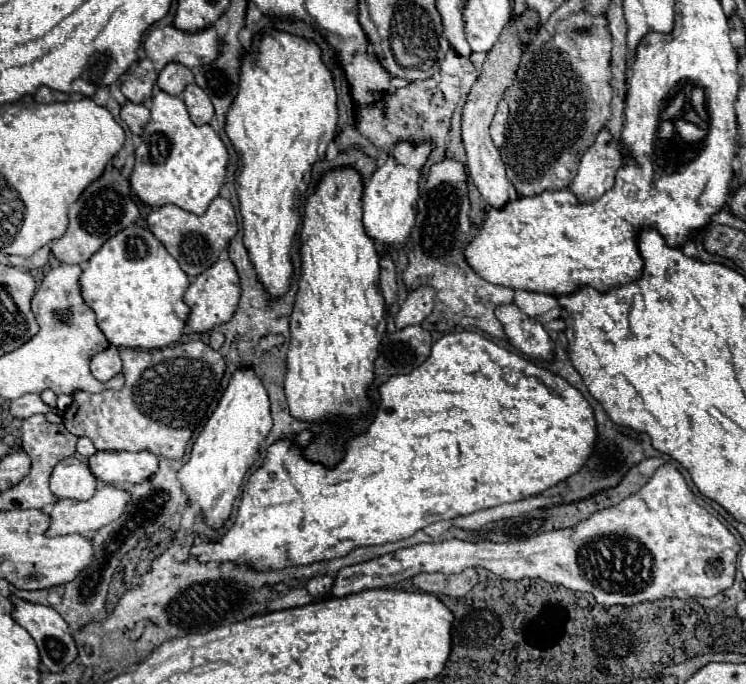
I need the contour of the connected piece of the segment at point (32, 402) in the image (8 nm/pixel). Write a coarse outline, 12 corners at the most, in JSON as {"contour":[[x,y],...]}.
{"contour":[[31,393],[11,401],[13,417],[27,419],[35,413],[63,415]]}

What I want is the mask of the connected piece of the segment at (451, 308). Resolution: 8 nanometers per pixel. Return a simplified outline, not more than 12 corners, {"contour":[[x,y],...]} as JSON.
{"contour":[[465,165],[429,169],[411,233],[409,289],[435,287],[427,331],[477,327],[507,340],[511,287],[465,259]]}

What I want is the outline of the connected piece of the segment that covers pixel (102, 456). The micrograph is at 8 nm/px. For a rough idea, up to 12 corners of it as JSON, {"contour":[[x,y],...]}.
{"contour":[[97,451],[89,469],[105,483],[143,483],[151,451]]}

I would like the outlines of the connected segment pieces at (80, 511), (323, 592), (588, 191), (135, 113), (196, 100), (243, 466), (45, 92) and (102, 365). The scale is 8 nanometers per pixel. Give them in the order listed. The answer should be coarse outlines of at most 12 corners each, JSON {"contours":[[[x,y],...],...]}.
{"contours":[[[113,485],[89,501],[59,499],[47,535],[93,535],[127,509]],[[313,577],[307,591],[313,599],[323,599],[331,593],[333,577]],[[601,129],[579,161],[571,193],[593,203],[613,187],[625,161]],[[127,101],[121,119],[141,135],[151,115],[145,105]],[[197,83],[185,87],[183,103],[191,121],[205,125],[213,103]],[[235,371],[177,479],[211,529],[229,519],[273,419]],[[41,87],[35,93],[37,103],[67,101],[65,93],[51,87]],[[109,347],[91,359],[91,373],[109,381],[121,373],[117,347]]]}

